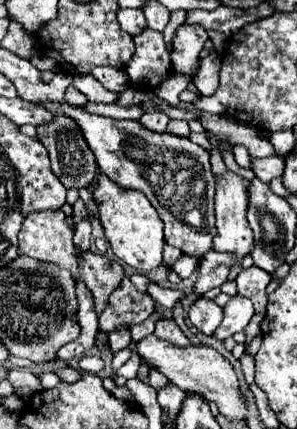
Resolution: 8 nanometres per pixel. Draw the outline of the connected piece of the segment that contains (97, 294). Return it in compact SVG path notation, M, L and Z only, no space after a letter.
M61 208L45 210L45 212L31 212L23 220L23 228L19 232L19 254L31 256L41 262L51 262L51 264L57 264L59 268L69 270L75 282L83 282L91 290L91 294L95 298L95 312L97 312L97 316L101 316L103 310L109 306L111 292L121 284L125 270L119 262L111 262L103 254L95 254L91 250L87 250L85 254L79 252L73 242L73 234L75 234L75 230L69 226L67 214Z

